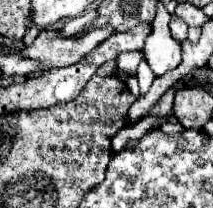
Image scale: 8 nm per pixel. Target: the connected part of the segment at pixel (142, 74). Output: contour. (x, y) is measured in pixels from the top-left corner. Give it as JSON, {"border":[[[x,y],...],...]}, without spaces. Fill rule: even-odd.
{"border":[[[145,60],[139,64],[139,70],[137,70],[137,80],[139,80],[141,94],[145,94],[145,92],[151,88],[153,80],[155,80],[155,74],[153,74],[153,70],[149,68],[149,64],[147,64]]]}

